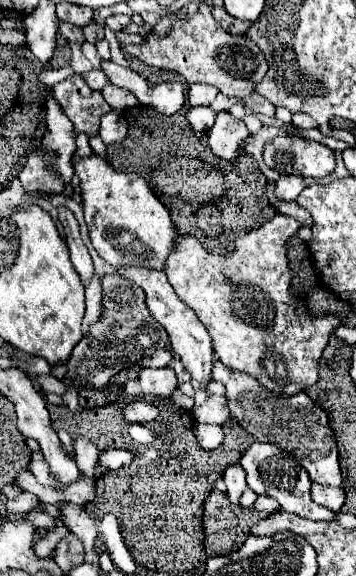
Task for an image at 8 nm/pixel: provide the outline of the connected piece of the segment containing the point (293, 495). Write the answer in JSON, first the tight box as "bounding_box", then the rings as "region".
{"bounding_box":[241,442,337,520],"region":[[[253,442],[251,448],[243,454],[241,466],[247,472],[249,488],[255,490],[257,494],[275,498],[279,502],[281,510],[299,514],[299,516],[311,518],[311,520],[337,520],[337,514],[333,510],[323,508],[311,500],[311,496],[309,496],[311,480],[307,476],[307,470],[303,470],[301,464],[293,456],[287,456],[287,452],[283,452],[279,446],[269,444],[269,442]]]}

